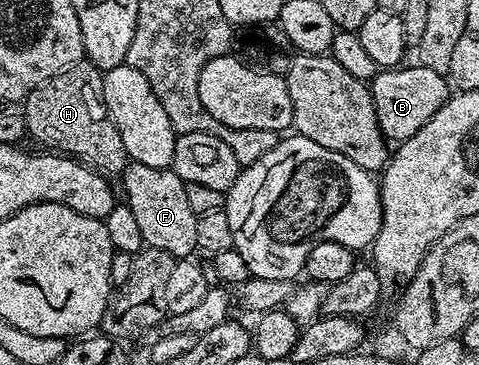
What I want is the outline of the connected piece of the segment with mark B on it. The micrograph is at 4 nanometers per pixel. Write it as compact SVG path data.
M421 65L406 66L379 70L368 83L376 111L376 121L383 136L390 141L407 139L420 129L424 129L424 125L428 125L428 121L432 121L432 117L440 113L440 109L452 94L447 76L436 73L436 69L428 69Z

